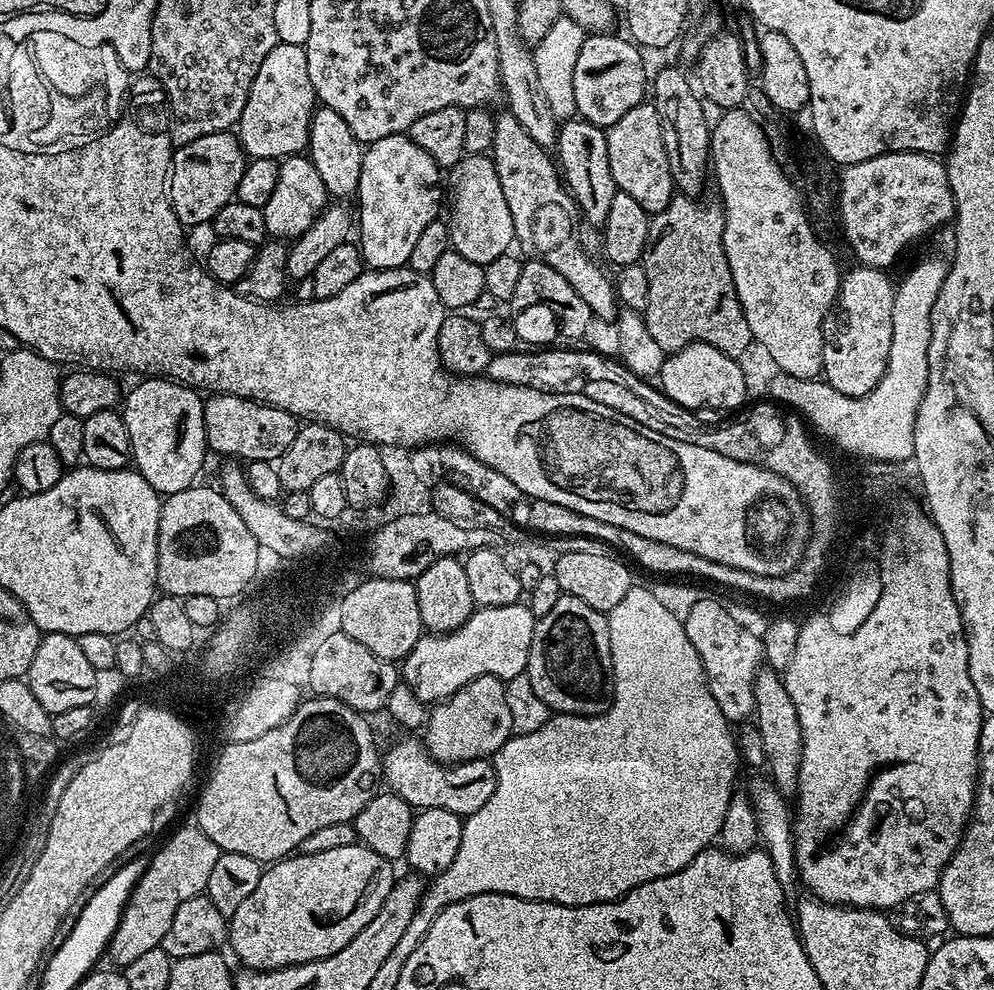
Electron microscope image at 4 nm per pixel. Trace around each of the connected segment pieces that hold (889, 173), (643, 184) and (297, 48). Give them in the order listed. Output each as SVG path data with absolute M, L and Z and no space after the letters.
M887 152L881 156L874 158L866 158L866 162L858 162L857 164L847 165L839 173L840 182L840 199L838 201L838 228L844 231L844 240L852 247L852 252L857 256L859 263L866 268L878 268L881 270L891 269L891 264L895 262L900 256L900 251L903 250L907 244L915 242L919 236L924 236L927 232L935 230L939 224L944 224L953 219L956 214L956 203L954 202L954 194L950 190L950 178L948 177L948 165L939 155L929 154L926 152Z
M645 102L634 106L627 114L622 114L618 122L614 122L606 130L608 134L608 149L610 150L610 174L614 174L614 182L619 191L630 194L642 210L649 214L655 214L666 210L674 195L674 185L670 174L670 162L666 158L666 146L662 146L662 122L658 118L658 110L655 104Z
M277 42L274 50L262 58L246 106L242 106L238 139L244 147L245 157L279 161L286 156L301 155L308 147L310 122L317 107L316 91L314 86L310 86L310 69L306 66L305 45Z

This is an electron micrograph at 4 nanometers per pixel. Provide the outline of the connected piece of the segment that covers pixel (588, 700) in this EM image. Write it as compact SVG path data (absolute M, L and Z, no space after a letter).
M561 595L550 614L539 617L530 642L527 673L534 694L549 710L565 716L600 716L612 704L614 674L610 654L610 630L605 613Z

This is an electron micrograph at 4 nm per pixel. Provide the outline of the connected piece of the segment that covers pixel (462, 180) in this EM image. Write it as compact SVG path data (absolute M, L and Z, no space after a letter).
M464 155L455 166L447 169L446 184L452 187L452 209L446 212L446 223L452 239L451 251L462 254L462 258L470 258L470 262L485 265L494 262L494 258L505 255L508 247L514 244L514 222L510 218L510 206L506 206L506 197L502 195L502 182L498 182L496 164L491 155Z

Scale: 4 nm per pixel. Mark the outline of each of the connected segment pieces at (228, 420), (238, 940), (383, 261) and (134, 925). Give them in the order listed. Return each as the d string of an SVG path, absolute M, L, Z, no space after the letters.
M212 394L204 400L204 429L208 447L213 453L221 452L222 455L228 456L224 458L235 458L240 462L275 462L286 450L286 446L294 442L297 427L297 417L291 416L281 408L261 404L259 400L223 394Z
M359 842L322 850L322 854L293 854L269 863L261 871L258 886L228 920L227 943L230 948L232 944L233 954L245 969L258 972L330 958L382 910L382 902L386 902L386 894L390 894L394 883L392 868L393 861L374 854L374 850Z
M407 134L378 138L378 142L367 145L362 158L362 178L358 182L356 196L360 200L360 216L358 212L358 247L364 256L365 265L369 269L403 268L407 265L410 253L414 250L418 237L430 222L441 215L440 184L442 188L442 169L439 164L413 142Z
M201 828L178 829L147 861L145 872L137 881L112 940L107 944L107 959L116 963L113 965L123 966L135 962L149 950L161 947L178 906L207 889L210 870L214 870L214 862L218 862L220 854L220 848L206 838Z

